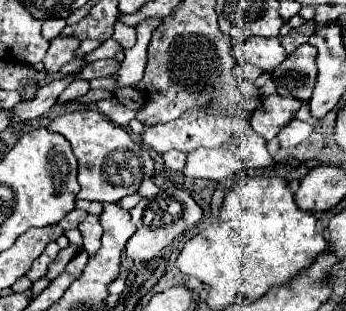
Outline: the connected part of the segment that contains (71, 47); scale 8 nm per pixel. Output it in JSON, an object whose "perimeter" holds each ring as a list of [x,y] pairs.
{"perimeter":[[[57,36],[51,40],[51,46],[47,50],[47,56],[43,58],[45,70],[59,72],[59,68],[73,60],[75,50],[79,48],[79,40],[73,36]]]}

